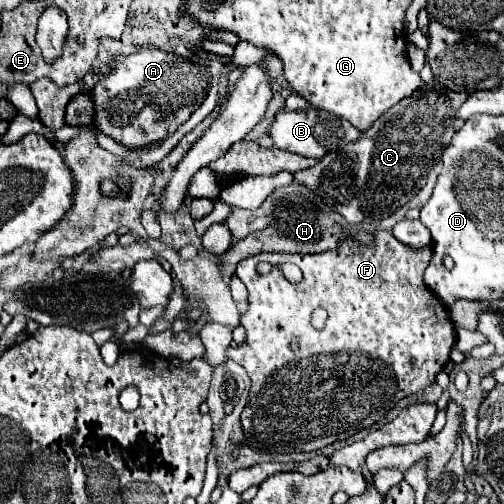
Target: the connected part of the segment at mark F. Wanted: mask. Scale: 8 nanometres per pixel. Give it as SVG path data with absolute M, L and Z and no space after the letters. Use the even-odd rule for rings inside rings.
M377 229L373 233L373 247L371 245L363 245L359 241L353 239L341 239L337 249L333 251L325 251L319 255L287 255L287 253L257 253L251 255L243 261L239 261L235 275L247 285L249 291L249 307L245 311L245 315L241 317L241 325L245 327L245 341L239 346L230 346L227 351L229 359L235 359L237 363L241 363L247 371L247 375L251 377L251 391L247 397L247 405L241 413L241 425L243 425L243 433L249 441L251 447L259 449L259 451L267 451L267 453L295 453L295 451L317 451L325 445L331 445L335 441L347 439L349 435L371 427L377 421L377 415L381 413L381 417L393 409L393 405L411 395L417 393L425 387L429 387L435 381L435 375L443 369L443 365L449 361L449 353L451 347L455 343L455 327L449 319L449 309L435 297L435 293L431 293L431 289L427 289L427 285L423 283L423 271L427 269L429 261L433 257L433 249L431 245L427 245L427 249L407 249L407 245L403 245L397 237L393 237L391 231L385 229ZM259 261L267 261L273 265L273 269L267 275L257 275L255 273L255 265ZM281 263L293 263L301 269L303 279L299 283L289 283L283 273L277 269L277 265ZM323 307L325 311L329 311L327 323L323 325L323 329L315 329L311 325L311 315L315 309ZM297 341L297 349L291 349L291 343Z

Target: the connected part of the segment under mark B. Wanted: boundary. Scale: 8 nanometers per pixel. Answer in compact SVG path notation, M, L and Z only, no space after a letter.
M303 109L303 111L279 111L275 121L269 127L269 137L277 149L297 153L303 157L321 159L325 155L325 145L347 145L361 137L361 131L355 129L349 121L343 121L325 109Z

